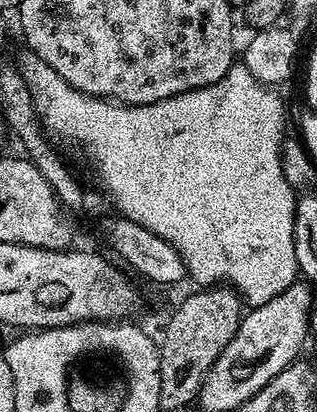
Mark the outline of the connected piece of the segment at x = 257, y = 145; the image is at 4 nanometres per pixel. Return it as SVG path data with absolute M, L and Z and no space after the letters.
M25 52L19 58L21 75L23 80L29 84L33 91L33 103L37 108L41 119L42 127L54 139L66 138L69 142L78 142L85 149L87 157L93 161L93 166L97 169L97 178L101 181L101 186L113 197L113 202L117 205L116 213L123 218L130 218L135 224L143 224L151 232L155 232L167 240L179 252L179 256L185 261L186 275L197 281L196 285L201 288L208 288L218 284L228 284L241 296L250 307L259 304L267 304L267 300L275 300L279 292L286 290L292 282L298 281L299 271L295 260L295 212L297 211L298 195L292 186L289 185L289 175L286 163L283 161L283 143L286 141L285 134L285 106L281 103L281 98L276 94L276 89L261 83L242 64L233 65L215 84L207 84L203 88L188 90L182 94L171 96L167 100L159 100L155 104L143 104L142 106L126 106L123 102L115 102L108 98L96 98L90 94L84 94L75 89L51 64L43 64L39 56L31 52Z

